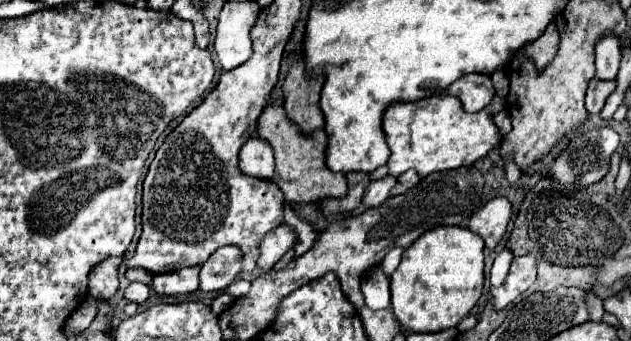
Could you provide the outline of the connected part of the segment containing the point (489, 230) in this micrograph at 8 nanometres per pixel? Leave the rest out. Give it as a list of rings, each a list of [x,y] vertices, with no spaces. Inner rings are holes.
[[[502,196],[492,198],[490,202],[486,202],[472,218],[470,218],[470,230],[476,232],[478,236],[482,236],[486,250],[494,250],[502,236],[506,234],[508,222],[510,222],[510,202]]]

